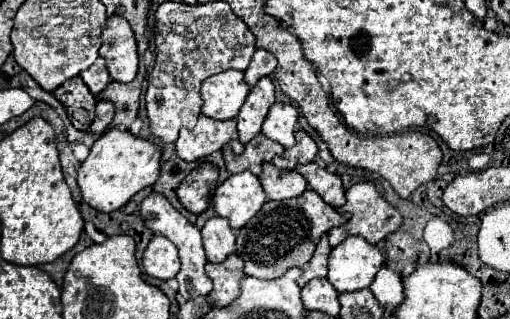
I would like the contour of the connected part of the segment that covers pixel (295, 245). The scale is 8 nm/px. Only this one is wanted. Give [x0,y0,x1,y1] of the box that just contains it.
[236,189,348,279]

